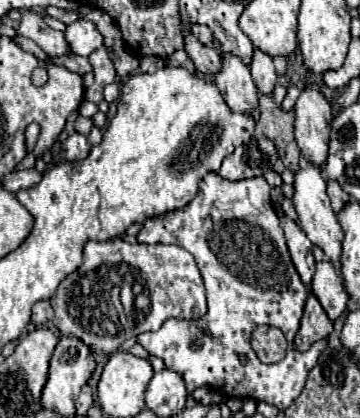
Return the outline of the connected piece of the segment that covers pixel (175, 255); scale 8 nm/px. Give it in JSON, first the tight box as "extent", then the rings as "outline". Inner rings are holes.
{"extent":[50,239,206,353],"outline":[[[110,239],[110,241],[88,241],[84,247],[84,263],[68,275],[60,285],[56,295],[50,299],[54,309],[54,325],[62,335],[72,335],[84,341],[92,353],[114,353],[122,345],[122,341],[136,337],[144,331],[156,331],[168,317],[176,319],[200,319],[206,315],[206,295],[204,295],[204,283],[200,277],[200,271],[196,267],[194,257],[178,247],[178,245],[144,245],[144,243],[126,243],[122,239]],[[120,263],[132,265],[132,279],[138,279],[142,285],[142,291],[138,297],[134,297],[134,309],[130,315],[126,315],[122,301],[120,301],[120,285],[122,277],[116,271]]]}

